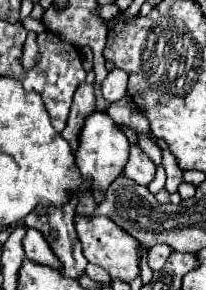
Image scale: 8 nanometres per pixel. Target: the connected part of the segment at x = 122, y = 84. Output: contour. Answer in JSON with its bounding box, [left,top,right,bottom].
[102,69,128,103]

